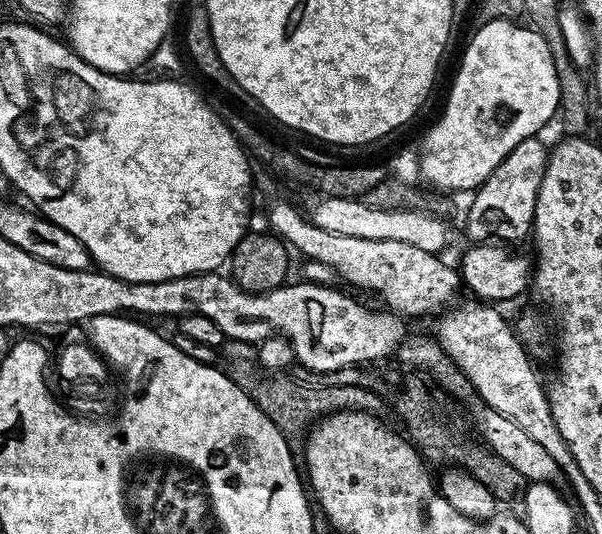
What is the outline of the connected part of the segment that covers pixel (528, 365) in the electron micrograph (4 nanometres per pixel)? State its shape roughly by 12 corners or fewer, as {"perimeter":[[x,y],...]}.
{"perimeter":[[468,299],[435,336],[479,400],[561,470],[576,460],[525,342]]}

